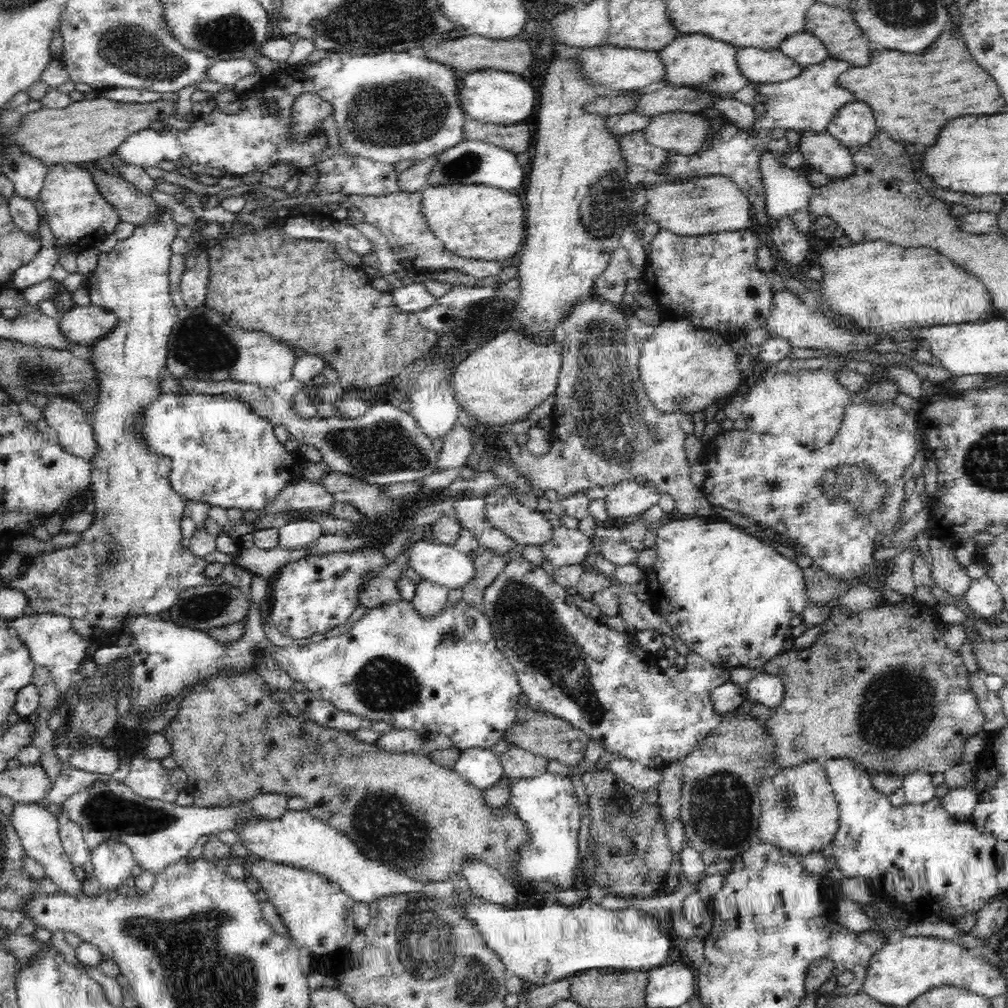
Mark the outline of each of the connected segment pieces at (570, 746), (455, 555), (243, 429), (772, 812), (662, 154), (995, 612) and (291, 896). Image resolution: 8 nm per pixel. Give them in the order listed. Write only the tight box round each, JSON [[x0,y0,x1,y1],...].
[[502,710,590,766],[410,541,477,591],[131,392,308,512],[757,761,839,858],[616,132,667,171],[966,577,1006,618],[242,859,359,976]]

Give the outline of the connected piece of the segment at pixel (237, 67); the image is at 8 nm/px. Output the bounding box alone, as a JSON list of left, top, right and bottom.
[203,57,258,84]

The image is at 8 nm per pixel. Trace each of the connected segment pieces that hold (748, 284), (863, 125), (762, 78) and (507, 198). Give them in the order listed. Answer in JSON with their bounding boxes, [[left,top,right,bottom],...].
[[641,228,771,334],[825,100,876,150],[736,48,799,82],[423,185,527,264]]

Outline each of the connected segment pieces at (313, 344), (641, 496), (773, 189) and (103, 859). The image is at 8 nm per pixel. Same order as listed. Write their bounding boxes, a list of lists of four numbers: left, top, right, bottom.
[[206,234,439,392],[604,481,659,519],[761,155,813,216],[91,844,134,891]]

